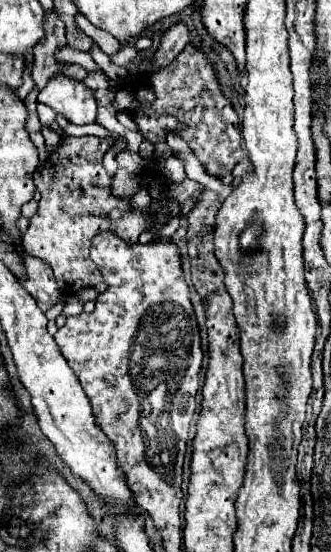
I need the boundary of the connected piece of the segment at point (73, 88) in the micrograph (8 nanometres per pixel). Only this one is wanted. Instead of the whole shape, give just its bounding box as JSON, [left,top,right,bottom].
[38,73,98,125]

